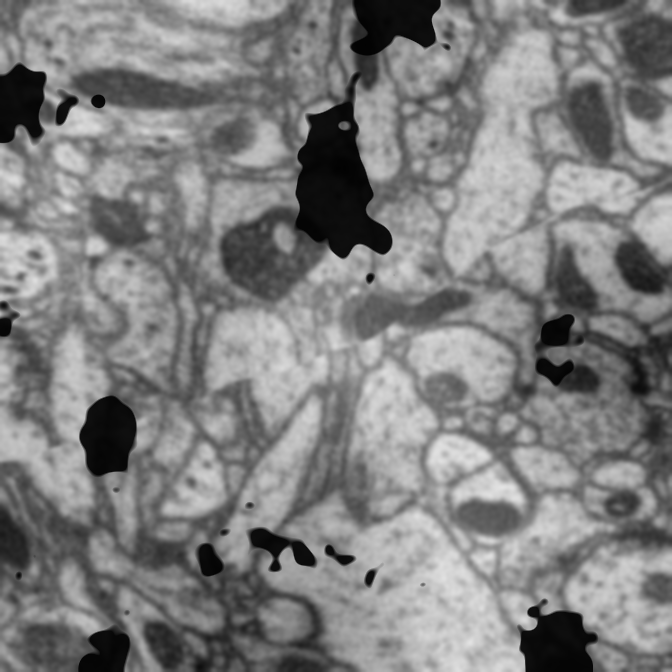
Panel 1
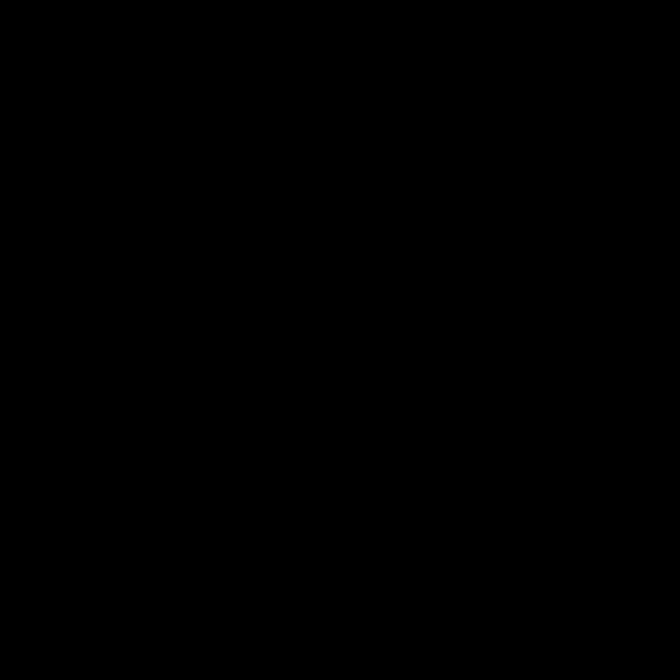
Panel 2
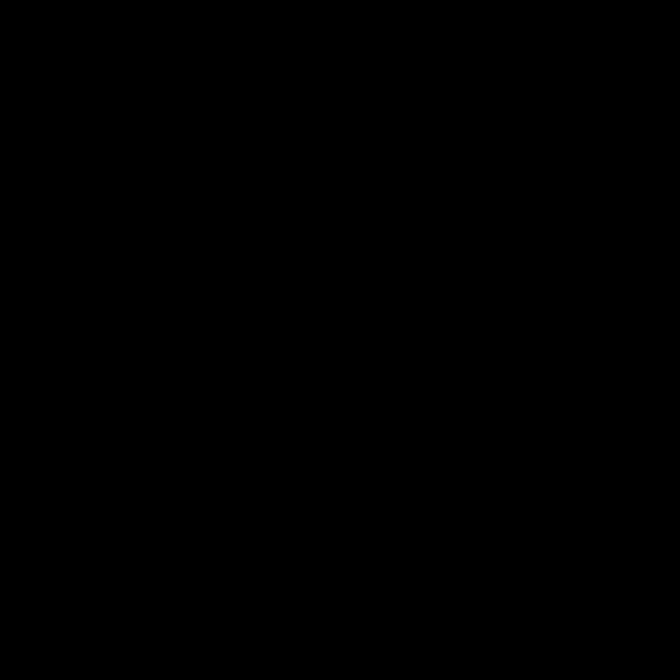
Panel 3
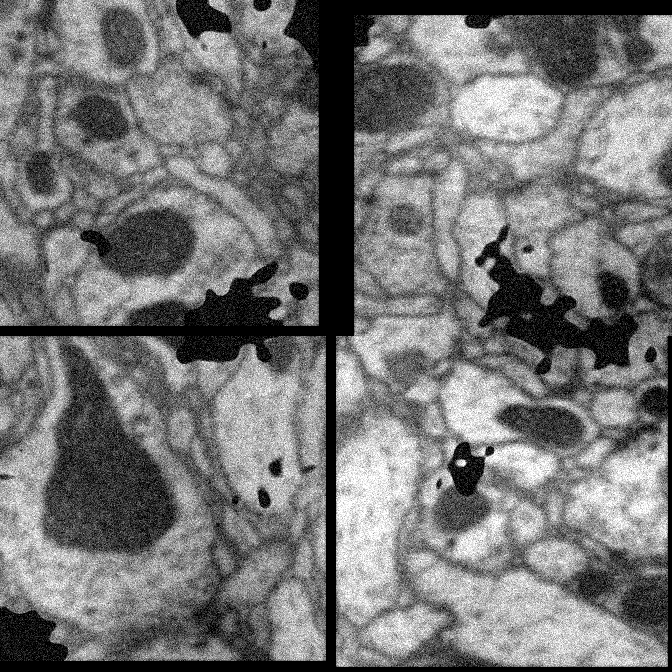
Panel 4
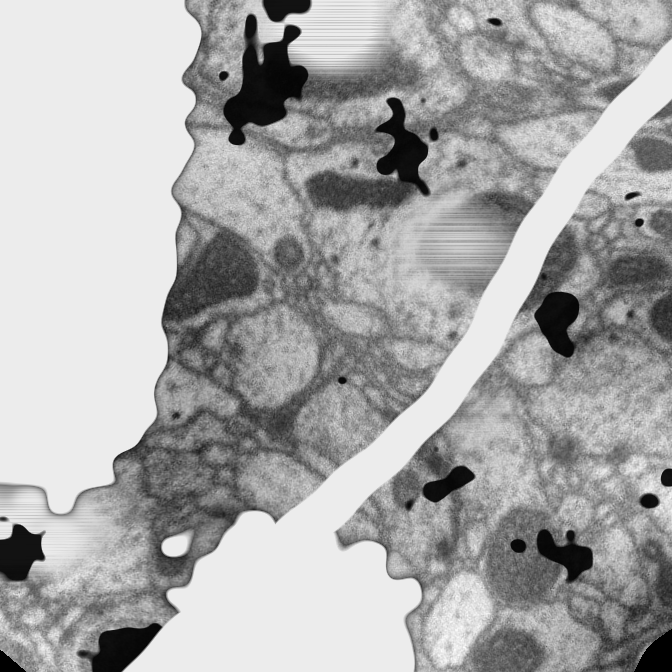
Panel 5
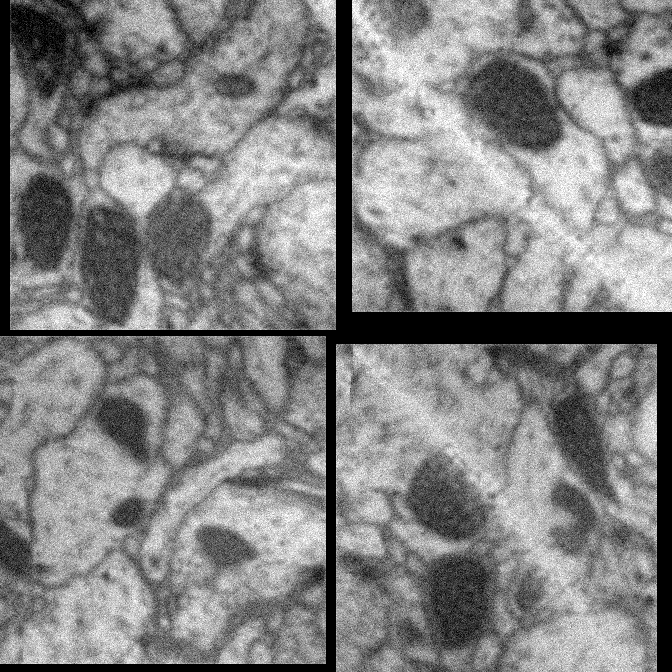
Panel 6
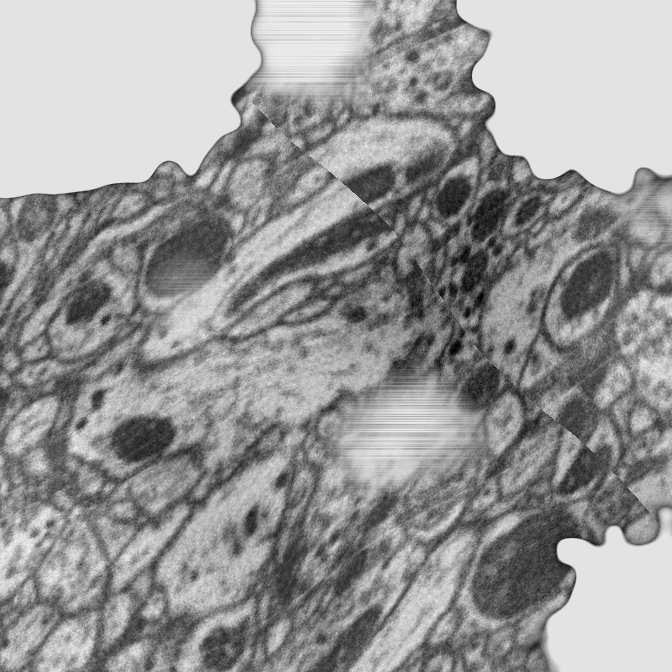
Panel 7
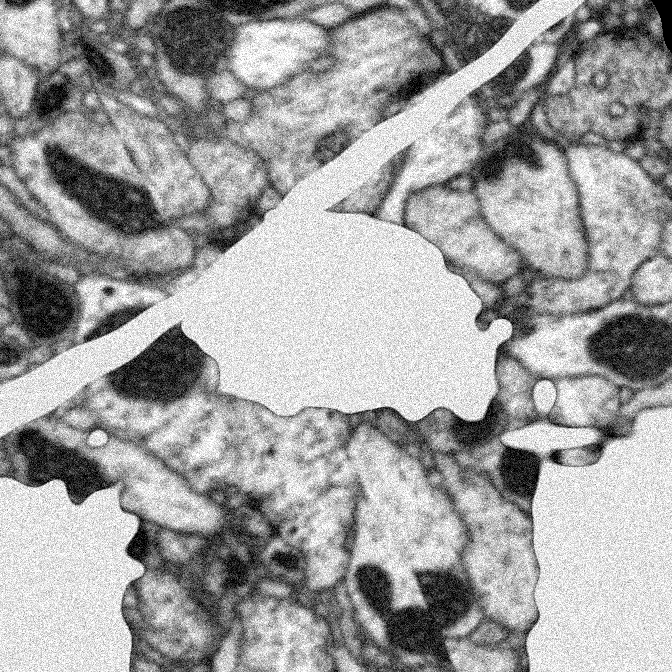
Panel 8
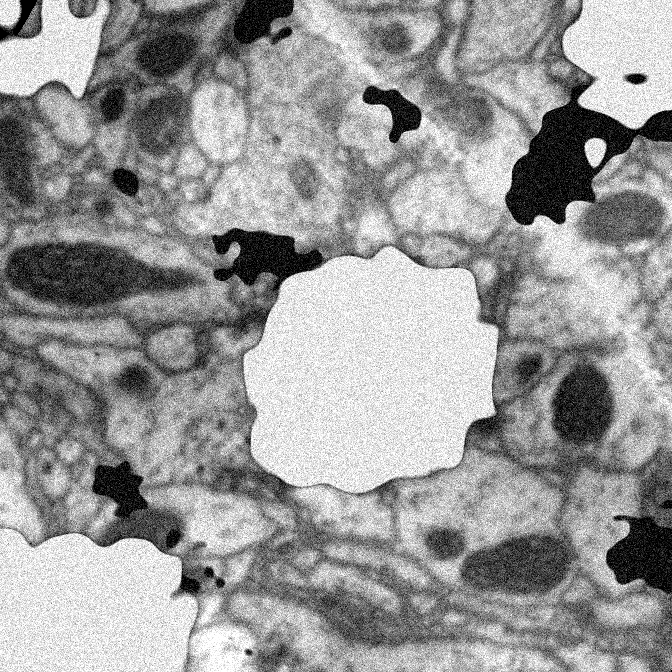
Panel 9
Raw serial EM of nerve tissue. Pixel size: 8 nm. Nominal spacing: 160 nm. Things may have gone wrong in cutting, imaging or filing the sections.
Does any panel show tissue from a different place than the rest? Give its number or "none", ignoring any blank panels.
7

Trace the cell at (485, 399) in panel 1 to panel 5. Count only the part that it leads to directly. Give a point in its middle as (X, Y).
(269, 357)

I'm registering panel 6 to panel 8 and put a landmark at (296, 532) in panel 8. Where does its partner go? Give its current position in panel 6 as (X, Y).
(140, 583)

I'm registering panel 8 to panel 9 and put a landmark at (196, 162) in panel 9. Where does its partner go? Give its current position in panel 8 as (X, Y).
(216, 86)

